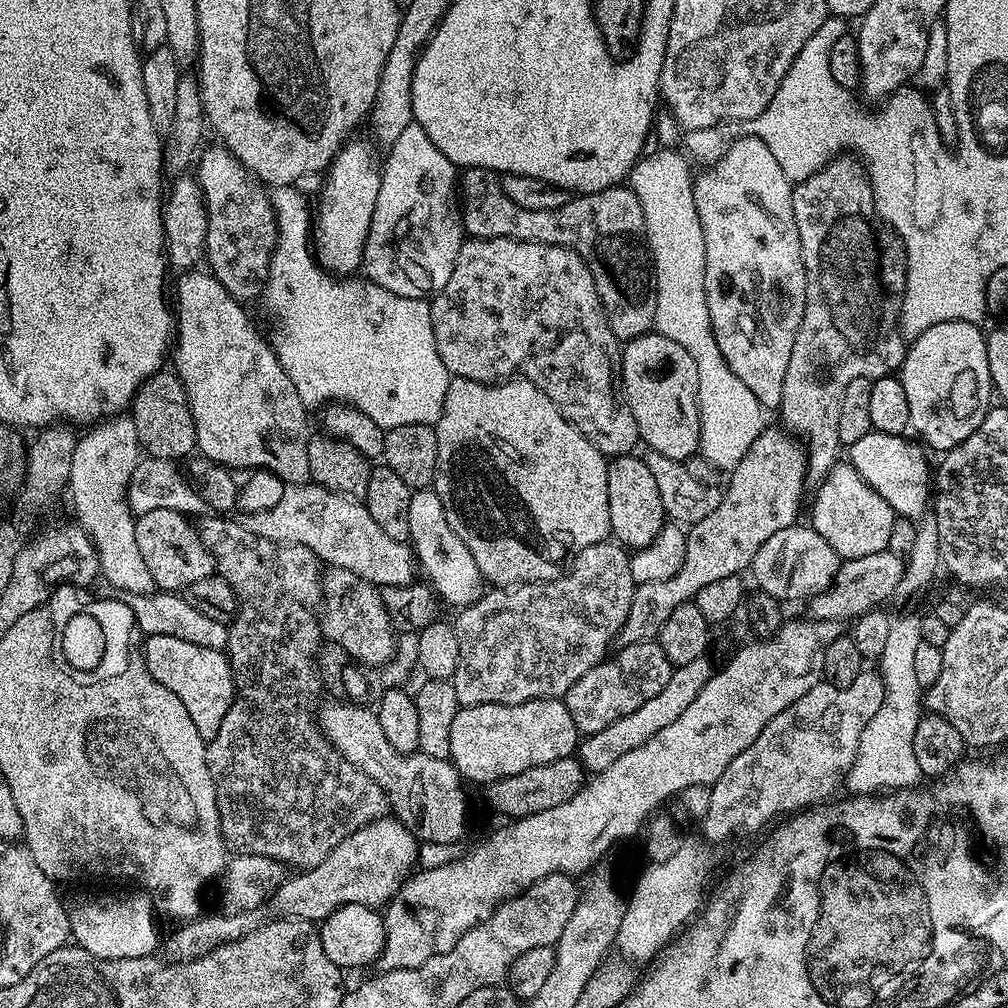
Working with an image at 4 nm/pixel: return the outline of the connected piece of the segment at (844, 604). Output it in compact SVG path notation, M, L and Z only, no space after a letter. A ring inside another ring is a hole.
M887 550L878 554L866 554L866 558L844 560L829 588L807 601L807 615L814 620L852 622L864 612L879 609L883 600L897 595L905 563L905 557Z

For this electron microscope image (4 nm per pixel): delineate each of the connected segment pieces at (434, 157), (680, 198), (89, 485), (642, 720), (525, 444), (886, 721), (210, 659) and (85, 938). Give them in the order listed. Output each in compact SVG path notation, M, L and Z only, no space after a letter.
M415 122L394 138L385 156L376 205L370 208L372 221L362 268L368 271L367 279L390 294L422 300L450 282L458 250L466 239L458 207L458 168Z
M658 150L652 157L641 155L632 167L630 187L638 194L638 202L642 202L644 215L643 235L646 237L648 251L652 258L654 279L656 282L656 322L655 331L661 336L670 338L670 342L678 342L690 358L694 358L694 366L698 366L698 406L700 407L700 447L699 455L704 456L717 470L731 470L746 458L750 446L754 446L754 438L762 434L766 427L764 405L754 398L754 390L746 386L740 378L734 375L726 358L718 350L714 342L714 330L710 322L710 310L706 302L704 275L706 274L706 242L702 222L698 218L698 210L692 193L693 173L688 173L688 164L680 152L674 150Z
M117 414L99 421L85 432L88 433L76 441L67 486L76 507L75 523L84 529L96 547L102 580L117 588L117 593L146 595L156 588L156 583L138 551L136 517L128 505L130 474L134 474L142 459L138 430L134 430L131 415Z
M703 655L694 658L694 662L686 662L673 667L670 682L666 682L666 690L654 694L654 698L638 706L634 714L626 714L626 718L618 718L618 722L606 726L606 730L598 730L585 735L578 744L578 759L585 769L592 774L600 773L614 766L614 762L618 762L618 758L622 758L624 754L630 754L630 750L638 750L638 746L650 742L650 738L654 738L658 730L666 730L666 726L676 721L686 710L686 706L694 702L702 686L706 686L706 682L712 676L714 665L708 659L707 655Z
M461 376L449 379L442 414L436 420L434 427L438 442L438 462L434 481L436 493L438 498L442 498L442 507L446 510L450 530L454 530L454 534L458 534L462 542L466 542L466 550L474 554L474 562L478 562L478 570L489 585L519 586L538 584L545 580L557 580L582 550L609 539L612 527L606 482L608 460L560 413L558 406L554 406L554 402L550 402L550 398L546 398L546 394L538 390L538 386L534 386L523 378L508 378L503 382L481 382L467 380Z
M897 615L878 661L878 671L884 683L882 706L878 706L878 714L874 714L874 718L866 722L866 730L862 730L856 757L846 777L849 793L870 796L921 783L918 758L914 758L914 734L922 719L922 689L914 675L914 653L921 643L920 616Z
M166 634L149 635L144 641L142 655L150 674L162 686L166 686L170 694L178 694L198 734L202 734L206 742L212 740L214 734L218 734L218 726L222 726L222 718L226 718L226 710L230 710L234 695L232 665L228 663L227 655L218 649L194 646L191 642Z
M147 895L140 896L92 896L81 904L71 905L68 914L70 936L79 947L98 958L142 958L151 956L156 949L156 920L152 917L154 905Z

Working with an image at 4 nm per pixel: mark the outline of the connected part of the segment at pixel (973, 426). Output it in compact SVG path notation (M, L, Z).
M938 322L938 326L930 326L907 345L904 362L898 369L906 403L910 405L911 431L916 431L929 449L937 448L937 453L948 452L970 438L993 407L988 341L980 330L980 324L970 322Z

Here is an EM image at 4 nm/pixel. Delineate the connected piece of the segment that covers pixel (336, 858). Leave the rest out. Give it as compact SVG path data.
M383 816L364 827L360 827L343 839L318 866L299 873L298 877L285 879L284 884L268 903L273 915L280 918L310 920L322 922L343 905L366 905L380 908L387 905L398 889L410 876L419 863L419 840L399 821L392 816Z

